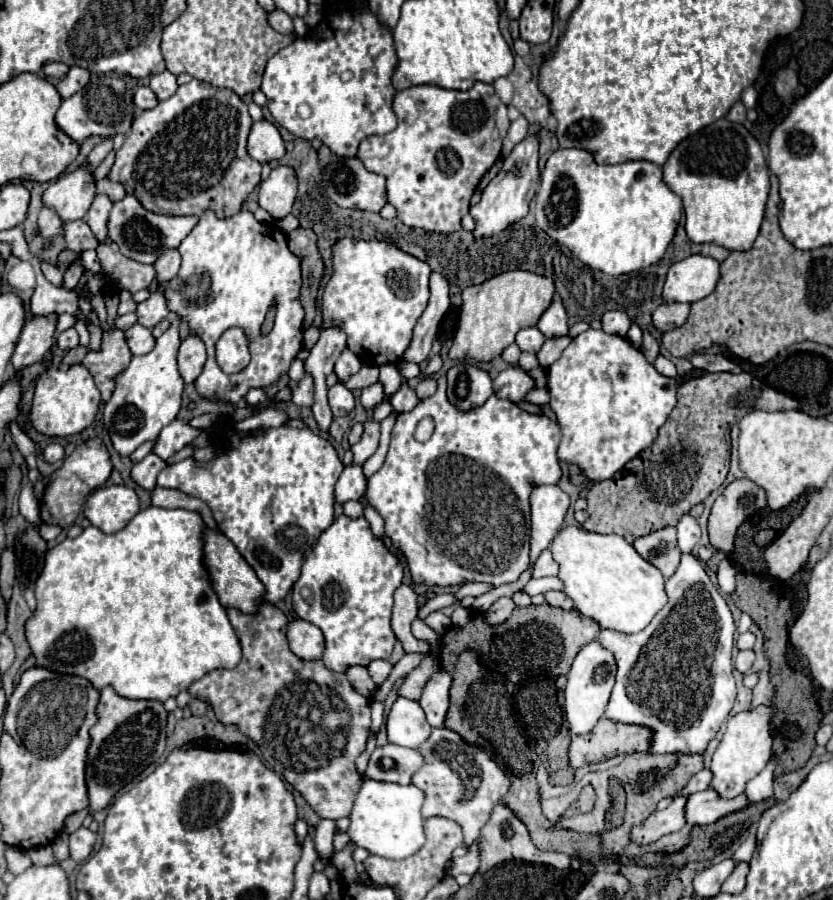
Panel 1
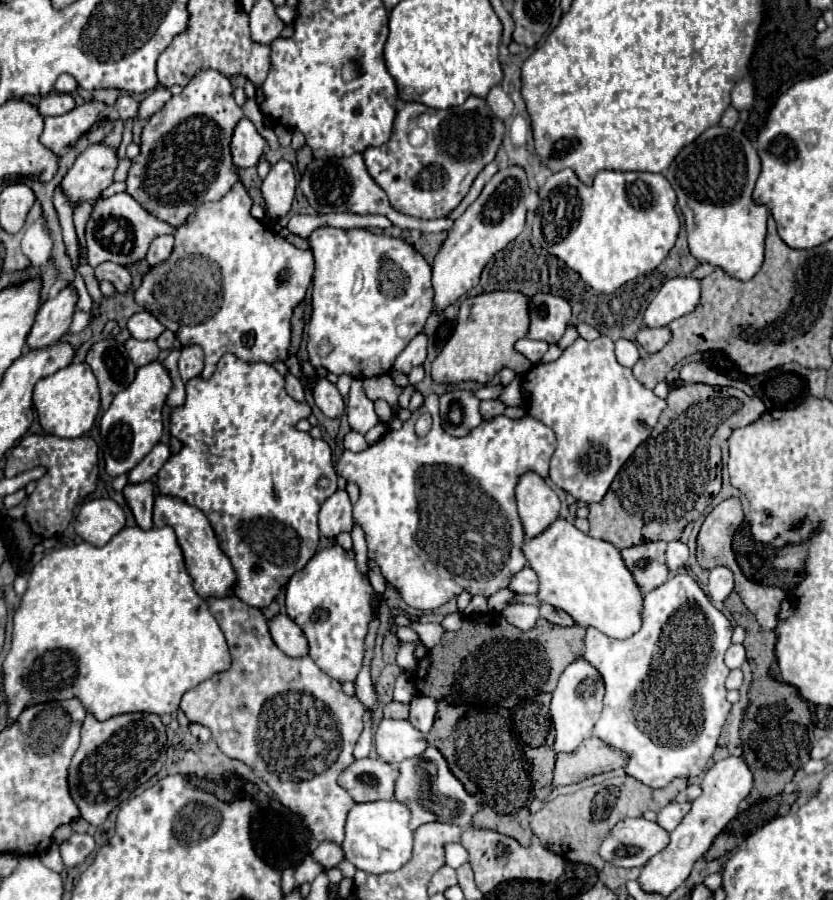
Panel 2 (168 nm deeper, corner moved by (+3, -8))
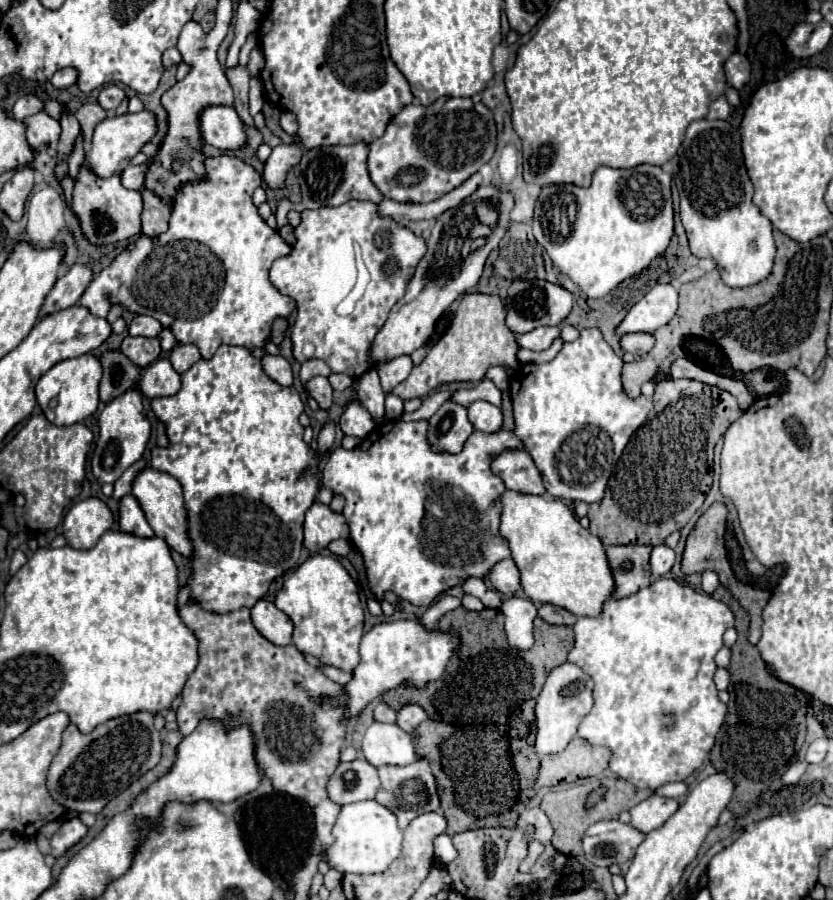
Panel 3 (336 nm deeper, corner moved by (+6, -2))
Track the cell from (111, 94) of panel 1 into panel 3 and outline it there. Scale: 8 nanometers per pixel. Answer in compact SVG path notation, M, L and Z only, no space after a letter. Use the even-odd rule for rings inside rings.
M38 112L24 120L26 124L26 140L32 150L38 150L44 144L56 142L60 136L60 122L50 118L44 112Z

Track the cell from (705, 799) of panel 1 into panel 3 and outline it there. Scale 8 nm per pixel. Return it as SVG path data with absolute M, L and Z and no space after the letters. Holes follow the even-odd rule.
M650 796L644 802L630 808L630 826L648 834L660 828L674 812L678 810L678 802L662 796Z

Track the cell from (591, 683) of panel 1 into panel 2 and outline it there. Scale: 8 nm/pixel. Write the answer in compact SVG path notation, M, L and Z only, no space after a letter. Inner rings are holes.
M583 658L567 666L567 670L559 678L559 684L551 700L551 720L555 728L555 744L553 744L555 752L573 752L583 742L583 738L591 734L591 728L599 720L599 714L603 708L603 696L605 696L603 678L599 676L597 668L587 664L587 660Z

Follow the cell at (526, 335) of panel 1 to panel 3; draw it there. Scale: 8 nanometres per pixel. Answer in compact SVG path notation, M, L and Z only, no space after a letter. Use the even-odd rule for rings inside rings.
M540 326L528 334L522 334L518 338L518 344L522 348L534 350L534 352L542 352L546 348L552 346L552 342L560 336L560 326Z

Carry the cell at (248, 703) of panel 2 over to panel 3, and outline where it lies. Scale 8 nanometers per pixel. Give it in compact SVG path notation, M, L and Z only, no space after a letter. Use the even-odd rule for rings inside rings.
M184 604L184 608L180 610L180 618L184 626L188 626L196 634L200 646L200 658L196 670L188 676L188 682L182 690L182 704L176 710L178 732L182 736L188 736L202 718L220 718L226 720L226 726L250 724L256 738L256 760L260 764L260 770L272 780L276 790L292 794L304 800L312 808L316 836L322 842L322 860L326 860L324 852L334 842L332 826L342 810L338 804L334 804L328 798L326 782L334 774L340 762L340 746L346 734L346 720L342 718L342 708L330 706L328 702L318 706L312 698L324 694L324 696L342 696L342 700L346 700L346 696L342 694L342 686L326 678L314 666L310 666L294 644L276 646L268 642L252 626L248 608L240 608L228 614L212 614L196 604Z

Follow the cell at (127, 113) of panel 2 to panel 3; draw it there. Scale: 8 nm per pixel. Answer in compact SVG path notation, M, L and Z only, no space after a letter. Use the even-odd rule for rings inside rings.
M108 84L108 86L104 86L102 90L100 90L100 96L98 96L98 104L106 110L106 112L114 112L118 106L120 106L120 102L124 100L124 90L122 88L118 88L116 84Z

